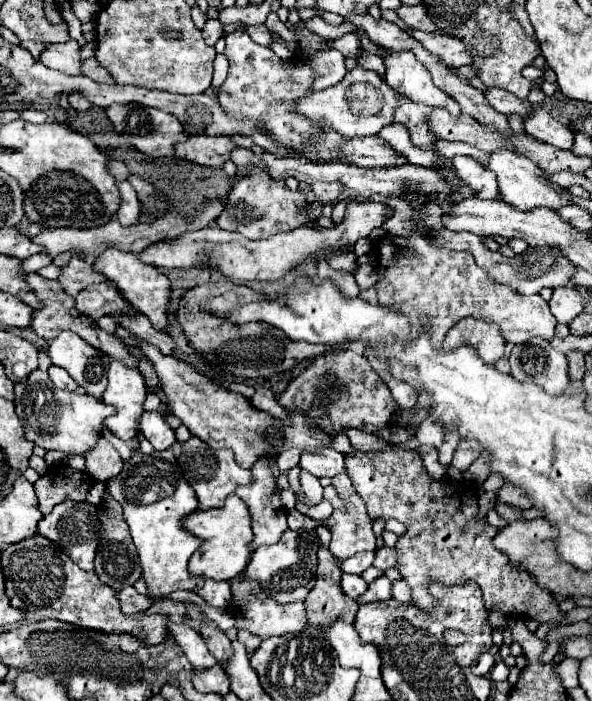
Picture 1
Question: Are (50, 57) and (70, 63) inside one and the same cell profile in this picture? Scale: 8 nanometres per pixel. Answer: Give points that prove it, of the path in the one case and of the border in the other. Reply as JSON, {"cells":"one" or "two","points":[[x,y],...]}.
{"cells":"one","points":[[60,59]]}

